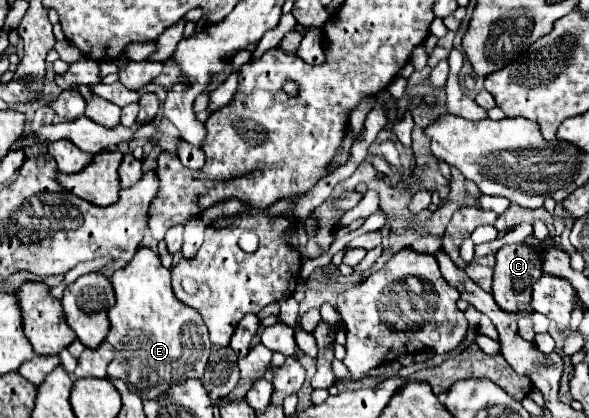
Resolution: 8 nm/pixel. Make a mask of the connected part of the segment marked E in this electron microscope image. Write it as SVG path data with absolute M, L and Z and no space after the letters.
M141 248L123 270L117 270L111 276L111 282L115 288L117 302L109 310L111 330L109 330L107 342L115 348L117 356L107 368L109 380L117 380L117 378L123 380L143 400L153 400L153 398L161 396L163 382L171 382L173 376L177 376L177 380L189 380L189 378L201 380L207 360L209 360L209 354L211 354L211 342L209 342L207 328L203 326L201 316L197 316L197 310L185 306L183 302L179 302L175 298L175 294L171 290L171 270L161 266L159 256L155 252L151 252L149 248Z

